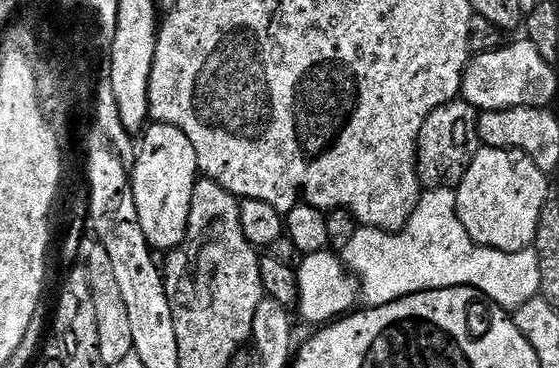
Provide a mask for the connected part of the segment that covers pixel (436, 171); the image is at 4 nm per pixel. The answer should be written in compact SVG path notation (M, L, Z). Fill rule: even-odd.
M458 97L449 103L439 105L423 121L423 129L417 138L417 165L419 174L429 185L456 185L467 173L471 161L483 146L479 133L478 108Z

